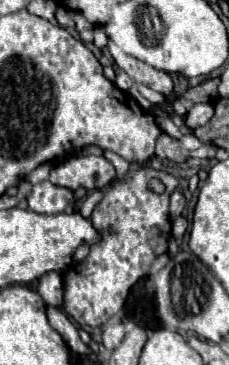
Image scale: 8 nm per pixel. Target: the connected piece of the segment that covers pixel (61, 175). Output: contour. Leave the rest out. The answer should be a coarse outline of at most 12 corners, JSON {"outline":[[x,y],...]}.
{"outline":[[103,155],[71,156],[53,166],[55,186],[95,190],[115,178]]}

